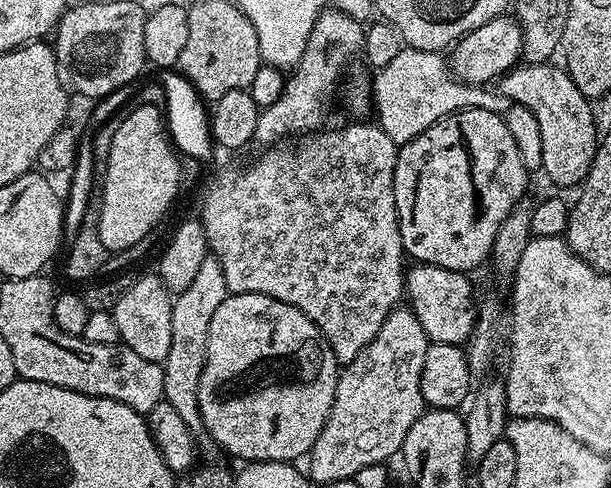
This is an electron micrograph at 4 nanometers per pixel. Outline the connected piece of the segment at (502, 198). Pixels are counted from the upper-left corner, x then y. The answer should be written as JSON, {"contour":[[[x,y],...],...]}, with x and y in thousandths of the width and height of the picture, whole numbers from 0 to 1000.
{"contour":[[[776,221],[774,225],[751,225],[746,234],[738,234],[710,254],[704,254],[704,262],[697,262],[697,270],[678,279],[678,287],[660,293],[648,309],[645,418],[651,434],[651,467],[658,475],[663,523],[681,541],[736,549],[755,557],[773,557],[777,545],[789,543],[792,535],[797,539],[809,492],[815,484],[815,471],[822,467],[828,443],[835,443],[835,434],[849,414],[859,412],[863,398],[858,395],[864,389],[864,365],[867,365],[867,350],[861,344],[861,336],[854,336],[854,320],[849,316],[845,297],[841,297],[841,285],[835,281],[835,270],[828,264],[828,254],[820,236],[795,230],[789,221]]]}

